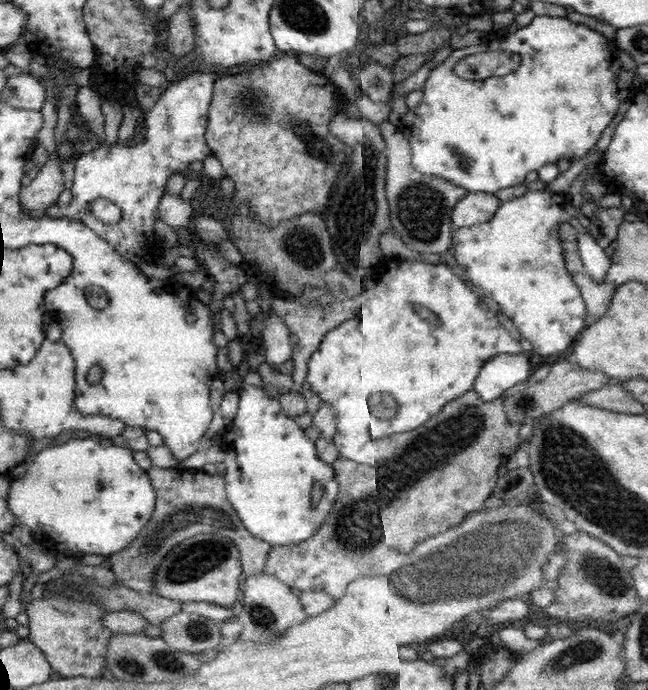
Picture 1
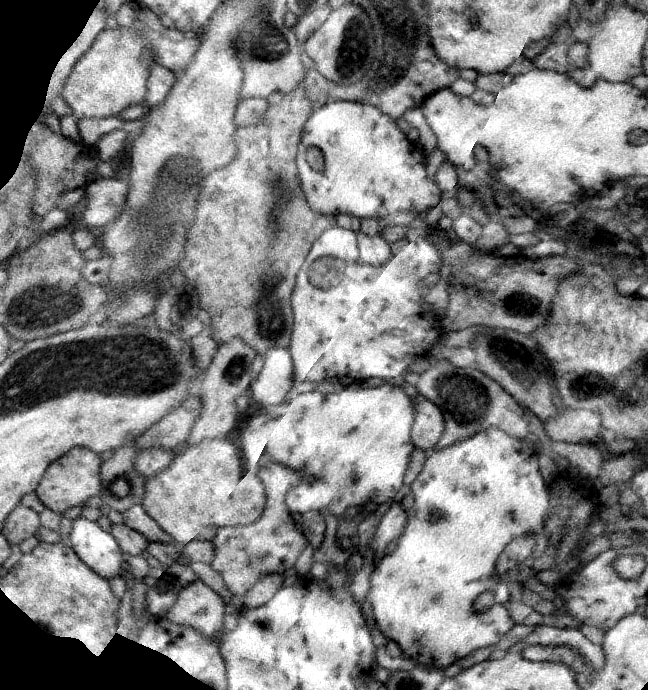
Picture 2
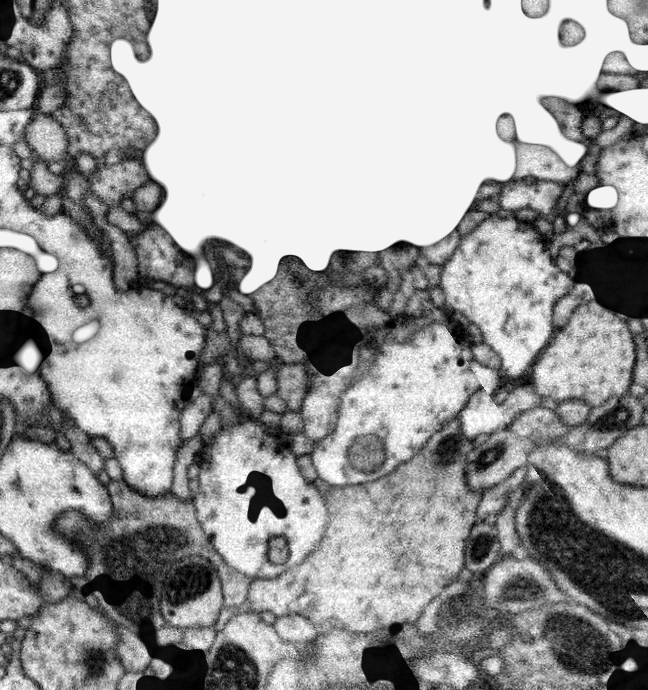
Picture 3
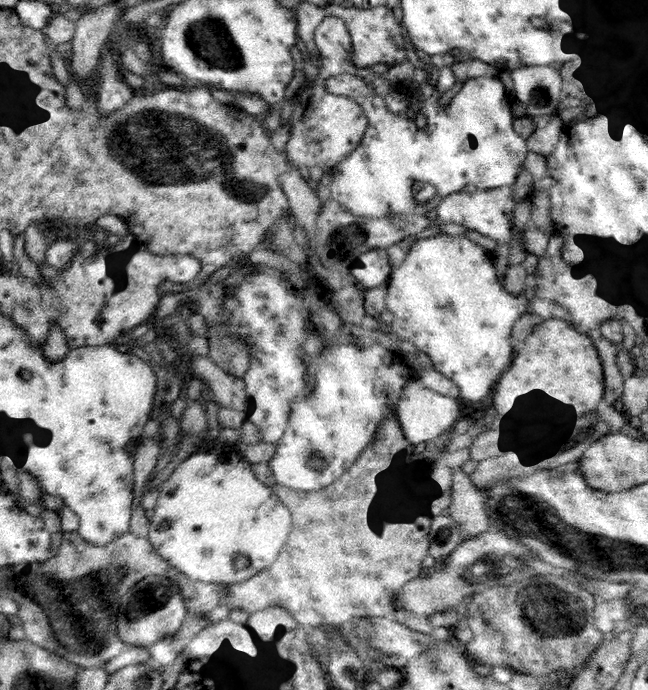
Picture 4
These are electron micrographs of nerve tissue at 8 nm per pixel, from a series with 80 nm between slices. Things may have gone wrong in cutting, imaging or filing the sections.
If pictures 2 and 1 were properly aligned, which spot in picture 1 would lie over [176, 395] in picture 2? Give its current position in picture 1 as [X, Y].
[570, 422]

